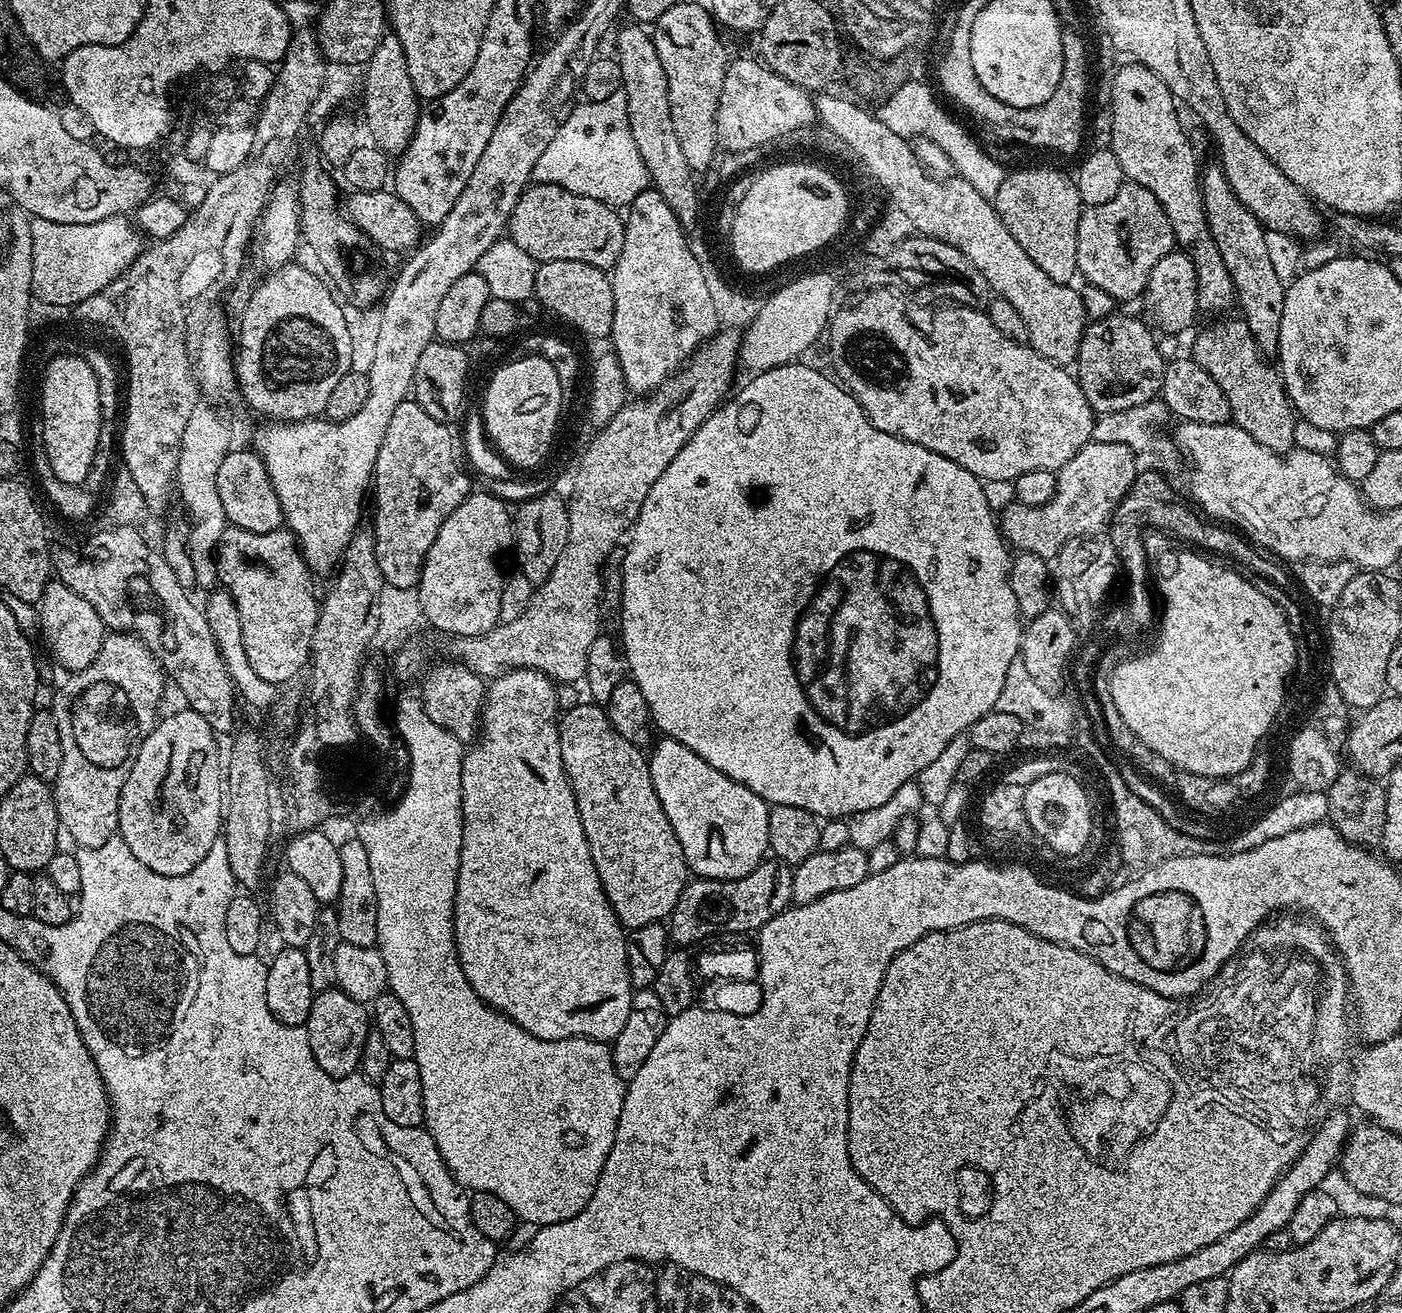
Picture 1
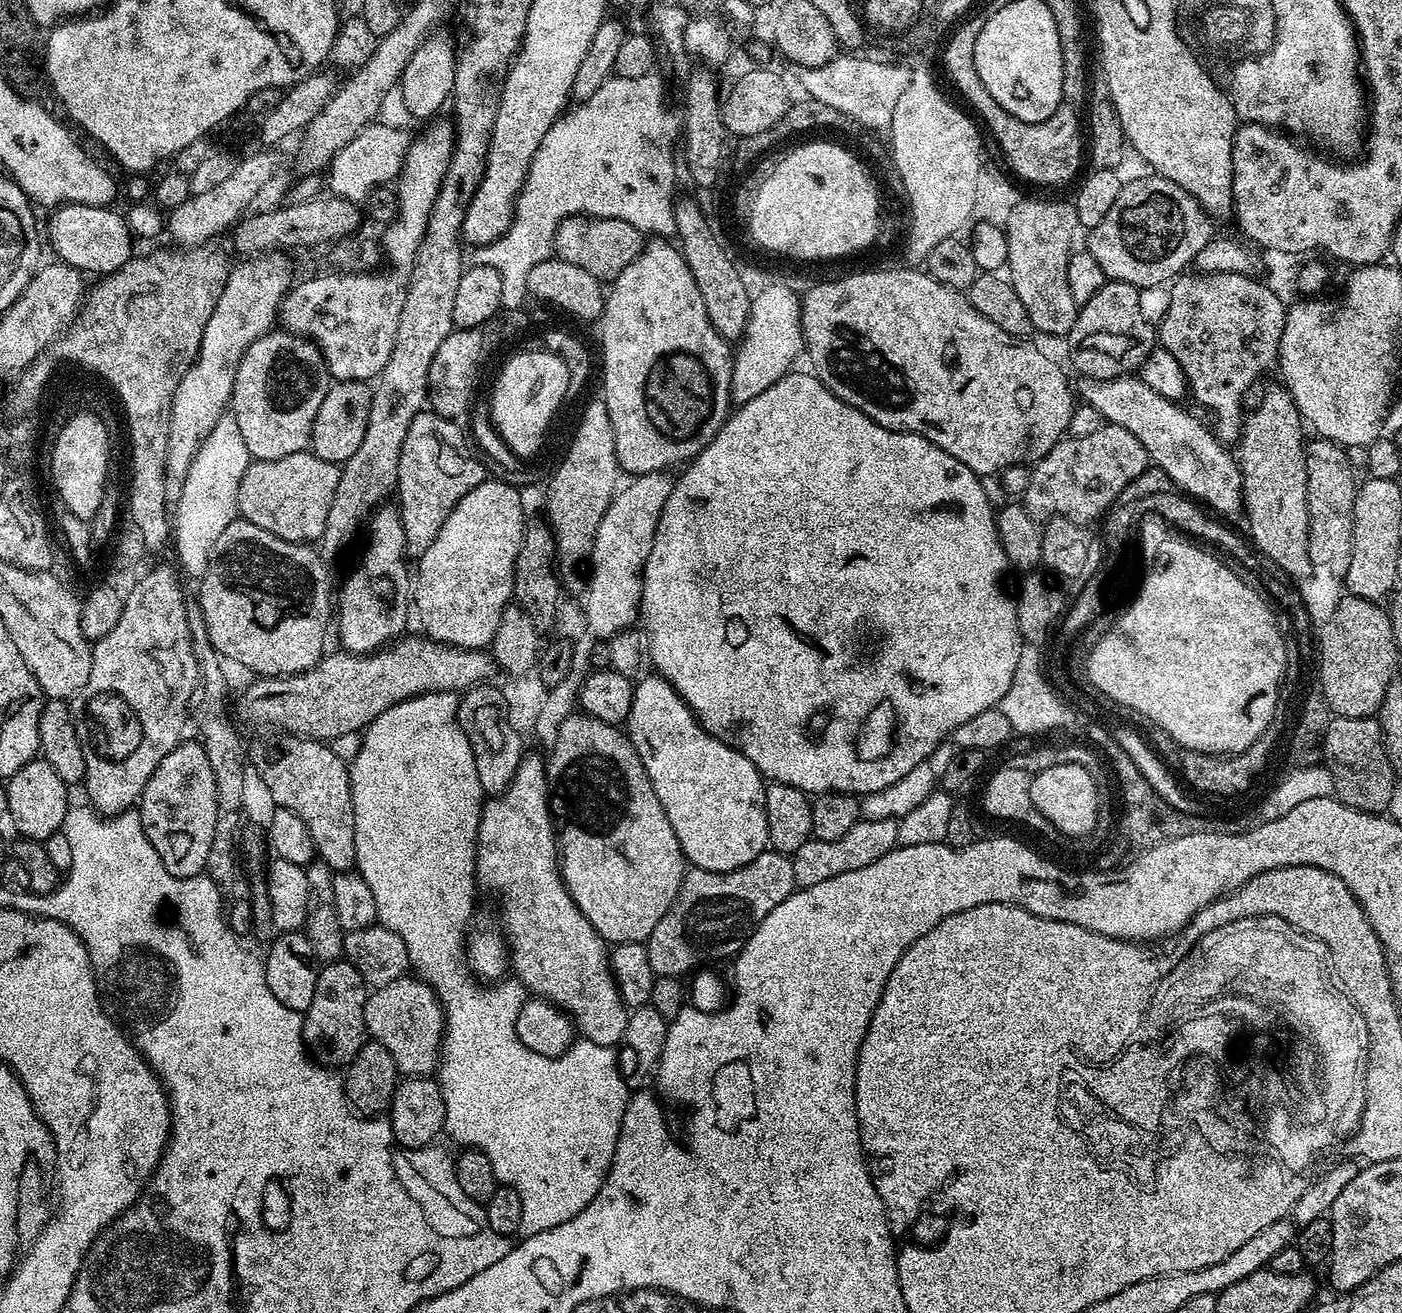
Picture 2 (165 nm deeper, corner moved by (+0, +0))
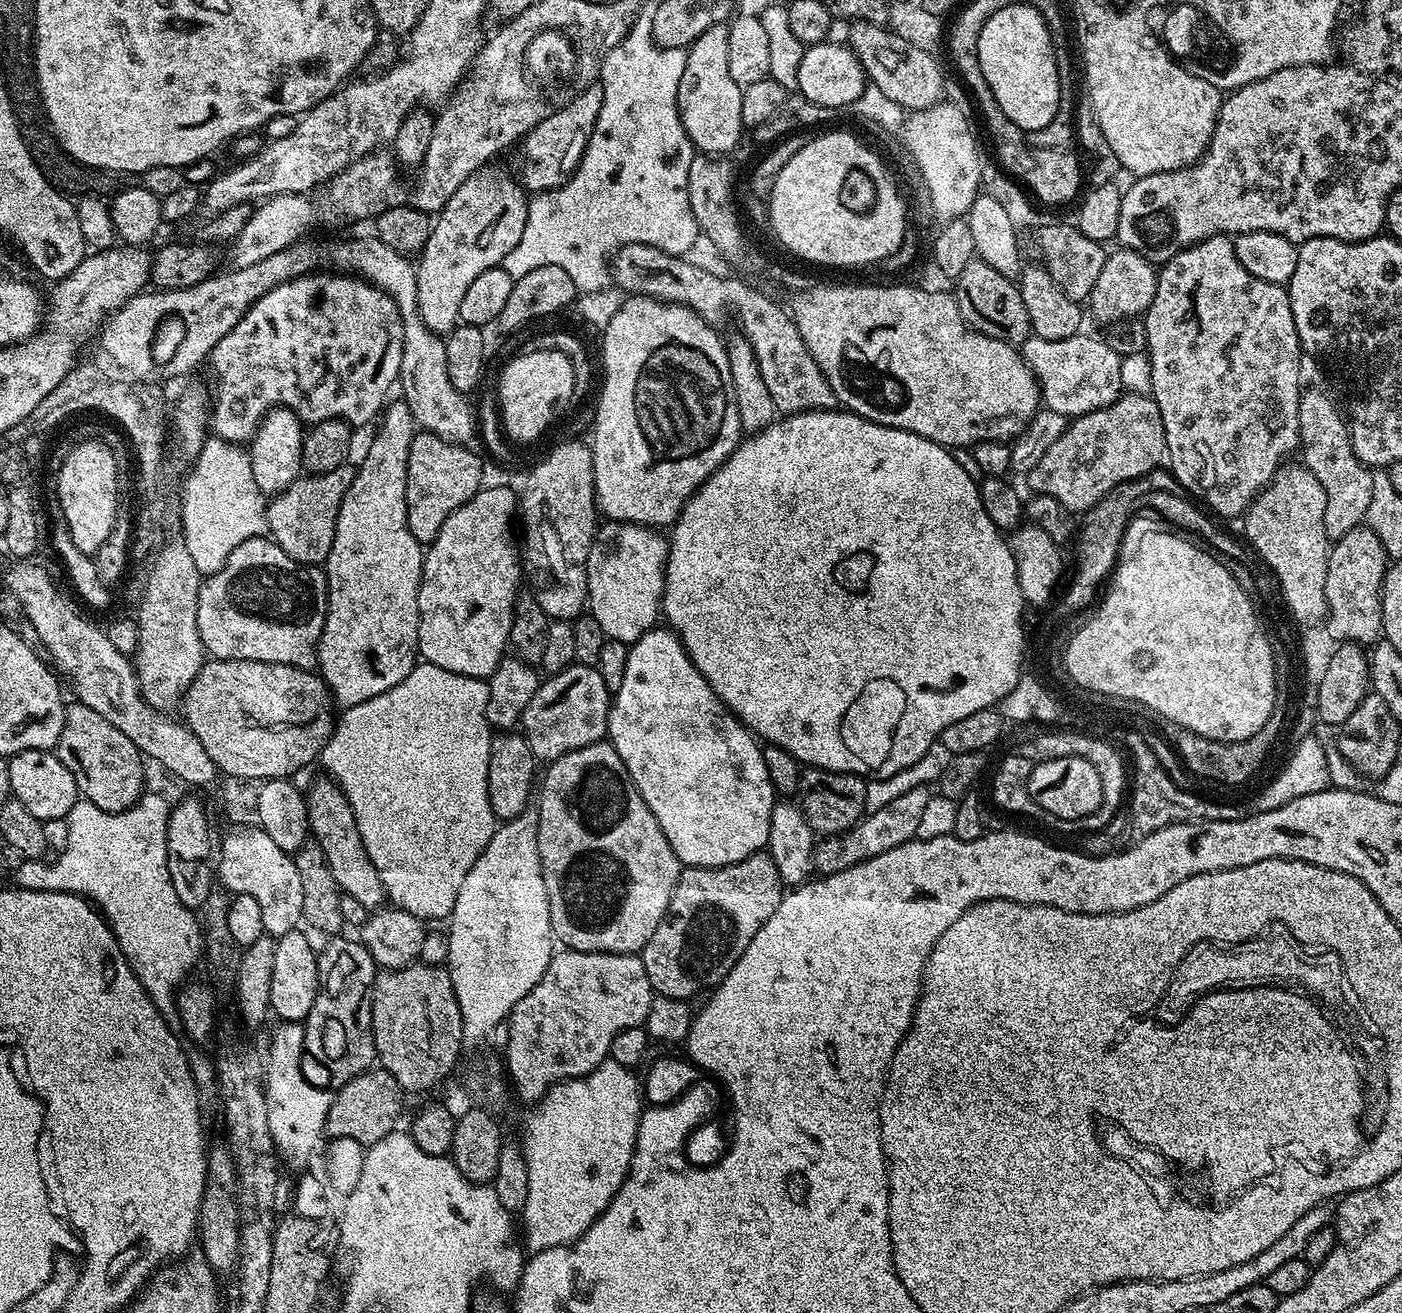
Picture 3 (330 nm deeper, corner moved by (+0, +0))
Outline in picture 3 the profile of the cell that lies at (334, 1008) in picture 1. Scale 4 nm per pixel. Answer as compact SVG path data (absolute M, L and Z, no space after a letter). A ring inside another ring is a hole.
M340 934L329 939L328 945L319 949L316 961L320 975L320 989L316 992L314 1006L302 1022L304 1025L304 1055L300 1058L300 1069L316 1088L337 1090L346 1086L350 1078L368 1071L377 1063L376 1043L372 1033L372 983L378 975L378 965L359 939L347 940Z

